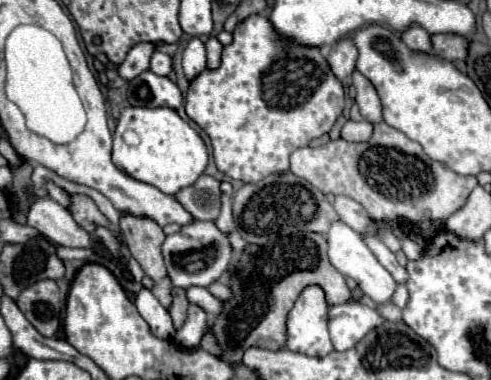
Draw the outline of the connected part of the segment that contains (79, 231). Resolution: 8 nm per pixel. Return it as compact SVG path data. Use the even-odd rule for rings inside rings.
M35 194L27 224L37 228L45 238L67 248L91 248L91 234L75 222L71 212L43 194Z

